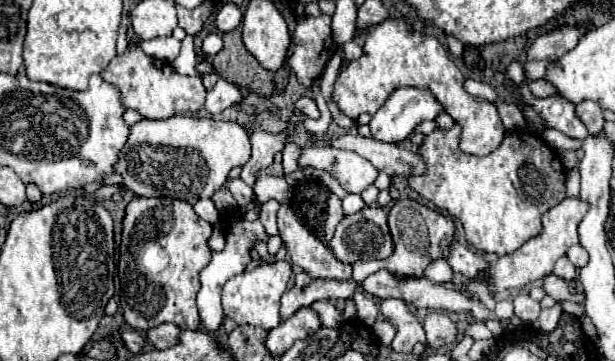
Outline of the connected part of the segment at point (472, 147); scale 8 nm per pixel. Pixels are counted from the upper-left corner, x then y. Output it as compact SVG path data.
M386 19L366 31L364 55L356 61L350 61L350 67L346 67L346 71L340 71L338 79L334 81L332 101L346 117L358 119L360 113L374 115L374 111L382 107L386 95L390 95L394 87L426 87L446 107L446 113L458 125L462 125L462 151L470 155L488 155L502 143L508 131L504 129L496 107L486 99L470 97L464 91L462 83L462 73L456 69L446 49L434 37L416 33L404 19Z

